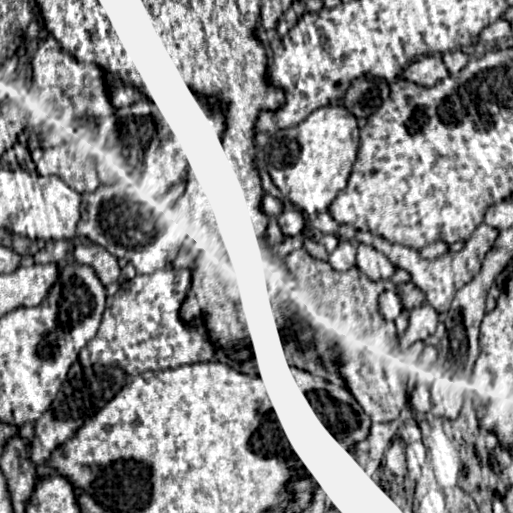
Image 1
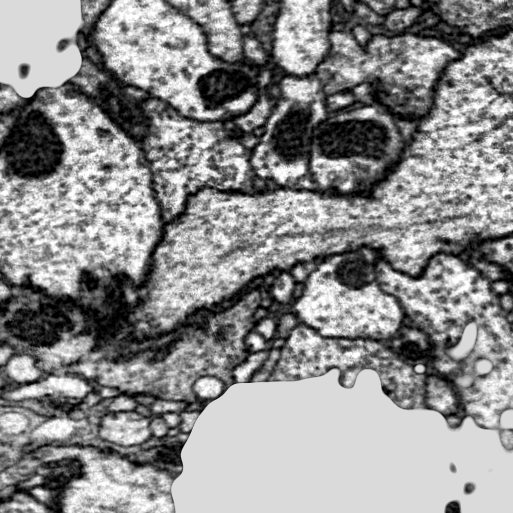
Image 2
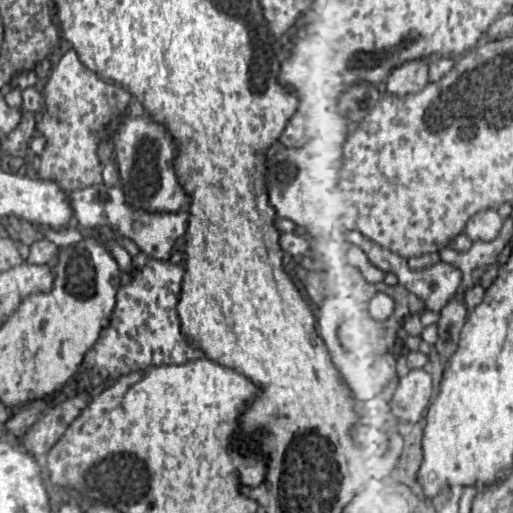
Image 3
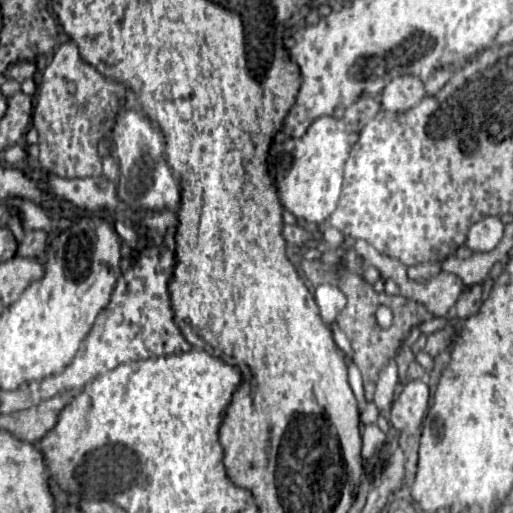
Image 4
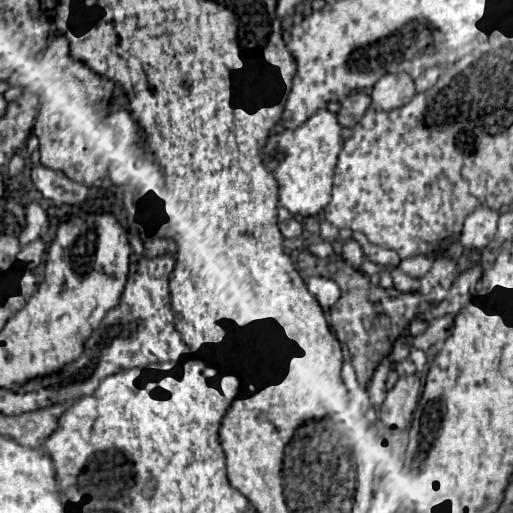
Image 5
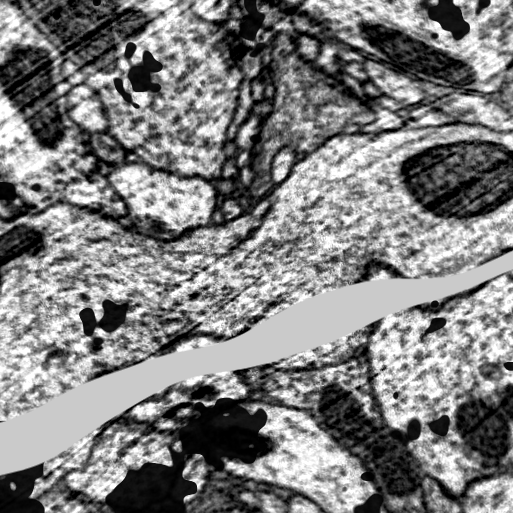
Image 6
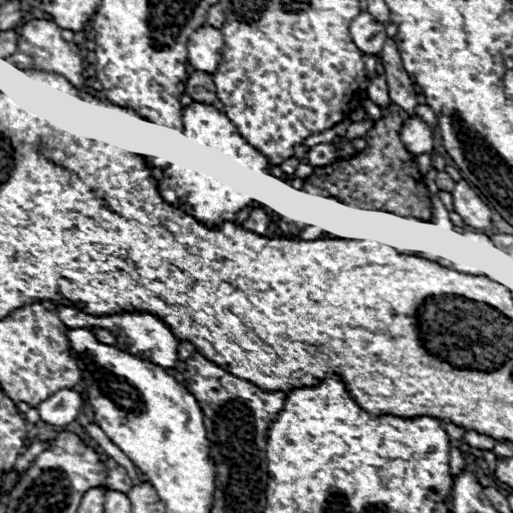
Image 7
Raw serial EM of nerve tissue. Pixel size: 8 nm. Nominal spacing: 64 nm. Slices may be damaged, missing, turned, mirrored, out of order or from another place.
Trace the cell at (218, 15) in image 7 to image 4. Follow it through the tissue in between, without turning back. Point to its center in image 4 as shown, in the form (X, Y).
(433, 87)

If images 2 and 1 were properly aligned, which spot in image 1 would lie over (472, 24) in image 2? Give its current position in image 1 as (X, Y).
(19, 25)

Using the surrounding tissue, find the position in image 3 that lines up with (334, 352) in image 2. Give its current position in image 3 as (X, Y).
(358, 178)

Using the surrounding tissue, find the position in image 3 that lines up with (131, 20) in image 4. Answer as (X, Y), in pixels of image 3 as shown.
(131, 30)

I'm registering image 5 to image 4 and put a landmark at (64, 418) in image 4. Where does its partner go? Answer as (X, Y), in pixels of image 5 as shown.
(71, 424)

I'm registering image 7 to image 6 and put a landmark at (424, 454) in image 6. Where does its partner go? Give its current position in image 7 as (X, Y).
(278, 501)

